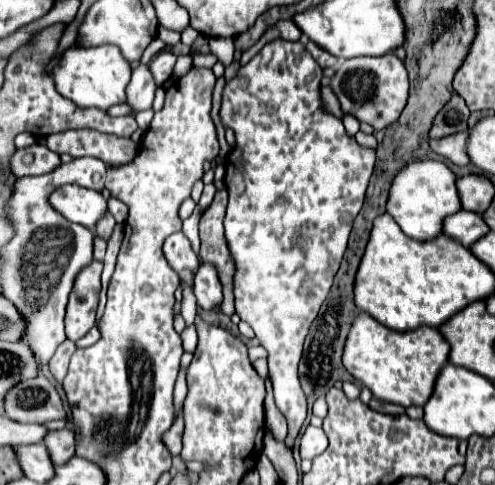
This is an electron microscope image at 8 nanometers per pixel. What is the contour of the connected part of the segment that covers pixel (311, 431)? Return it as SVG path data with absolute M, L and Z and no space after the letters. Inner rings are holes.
M309 425L307 431L301 437L301 445L299 445L299 453L303 459L313 459L317 455L321 455L327 449L327 435L321 427L313 427Z

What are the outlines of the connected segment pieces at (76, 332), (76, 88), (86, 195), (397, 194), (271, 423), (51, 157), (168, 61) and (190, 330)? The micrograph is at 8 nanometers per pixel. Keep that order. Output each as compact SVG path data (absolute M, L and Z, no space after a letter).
M93 259L89 267L83 267L77 273L65 315L65 333L71 341L81 339L95 325L95 313L101 291L101 271L103 263Z
M99 45L99 47L69 47L59 63L51 69L57 93L81 107L109 109L111 105L125 101L125 87L131 79L131 67L121 55L119 47Z
M65 185L53 191L53 195L49 195L49 203L65 219L89 229L93 229L107 211L107 201L101 197L99 191L77 185Z
M441 161L409 163L409 167L403 167L393 179L393 187L389 189L389 203L385 209L407 237L419 241L433 239L441 233L441 221L461 209L455 179L457 177Z
M267 379L267 399L265 399L265 429L273 435L275 441L283 441L287 435L287 423L281 411L275 407L269 379Z
M35 143L31 147L25 149L15 149L15 153L11 155L11 173L15 177L25 177L25 175L43 175L53 171L59 165L59 157L57 153L45 149L43 145Z
M161 51L161 53L149 63L149 71L153 73L153 79L155 79L157 85L163 85L167 79L171 79L175 61L177 61L177 57L175 57L171 51Z
M191 325L191 327L185 327L185 329L179 333L179 337L181 337L183 349L189 351L189 353L193 353L193 349L195 349L195 345L197 345L197 331L195 331L195 327L193 327L193 325Z

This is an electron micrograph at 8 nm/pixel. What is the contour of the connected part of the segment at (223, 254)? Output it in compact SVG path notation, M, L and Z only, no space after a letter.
M226 188L215 193L213 203L203 211L199 221L199 237L201 237L201 263L211 263L217 269L219 281L223 285L223 305L221 311L229 317L235 313L233 305L233 273L235 263L231 259L231 253L225 243L223 235L223 219L225 219L225 207L228 203L228 191Z

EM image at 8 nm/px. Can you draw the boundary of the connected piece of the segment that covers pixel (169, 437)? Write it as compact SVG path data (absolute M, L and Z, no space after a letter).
M179 413L173 421L173 425L169 427L169 431L165 431L163 435L163 443L165 447L169 447L169 453L173 457L177 457L181 453L181 435L183 435L183 415Z

